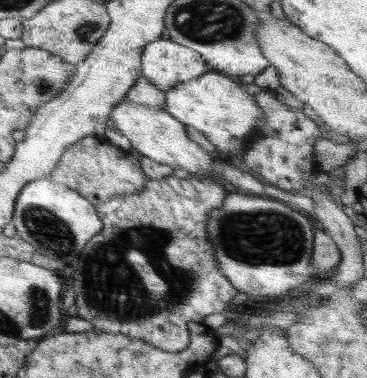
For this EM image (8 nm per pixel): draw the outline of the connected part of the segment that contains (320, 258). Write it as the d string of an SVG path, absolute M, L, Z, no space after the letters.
M320 226L315 230L313 249L311 268L323 278L330 276L339 265L341 255L335 241Z

